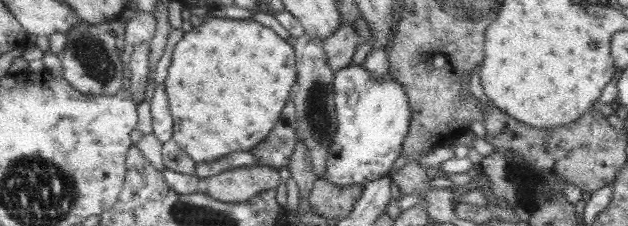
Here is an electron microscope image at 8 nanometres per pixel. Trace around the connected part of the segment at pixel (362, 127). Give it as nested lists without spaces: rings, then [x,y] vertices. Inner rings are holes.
[[[349,64],[335,72],[333,90],[338,126],[327,155],[325,179],[335,186],[353,186],[353,184],[367,184],[379,177],[385,177],[393,162],[401,156],[403,141],[408,134],[409,121],[411,121],[411,108],[403,86],[391,74],[377,78],[371,76],[371,72],[367,72],[363,66]]]

